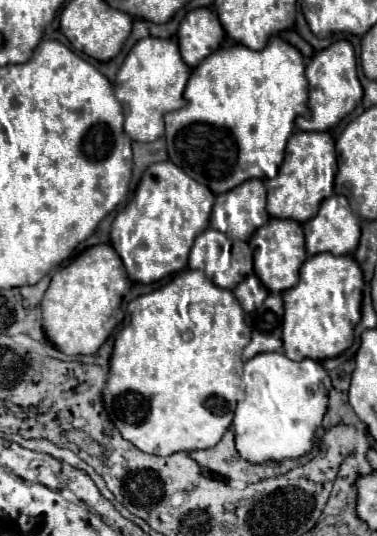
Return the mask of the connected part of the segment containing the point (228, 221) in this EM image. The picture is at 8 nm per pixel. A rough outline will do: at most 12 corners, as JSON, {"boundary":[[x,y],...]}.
{"boundary":[[246,180],[216,196],[210,226],[248,240],[266,222],[266,188]]}

